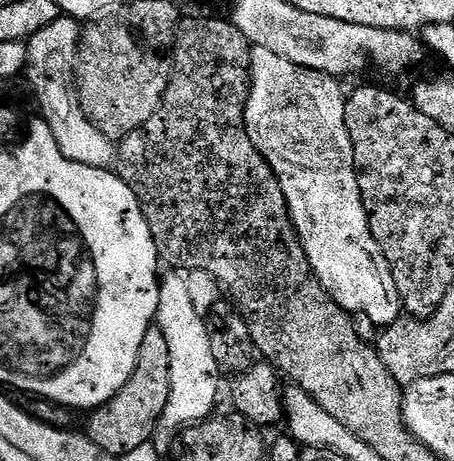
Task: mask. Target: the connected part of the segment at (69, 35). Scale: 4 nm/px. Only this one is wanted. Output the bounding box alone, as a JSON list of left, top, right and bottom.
[26,16,118,170]

